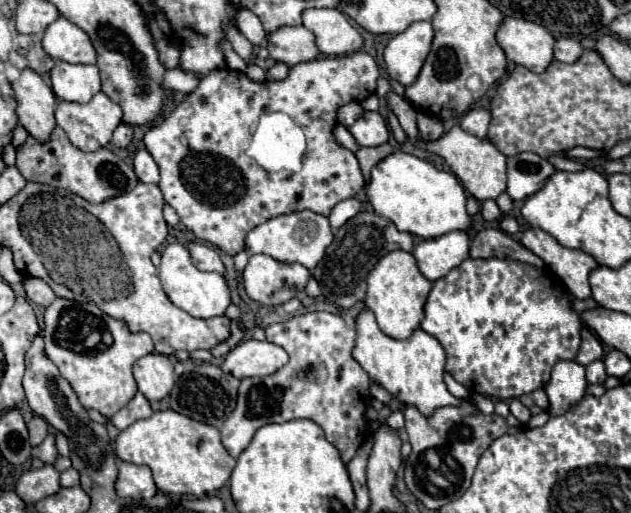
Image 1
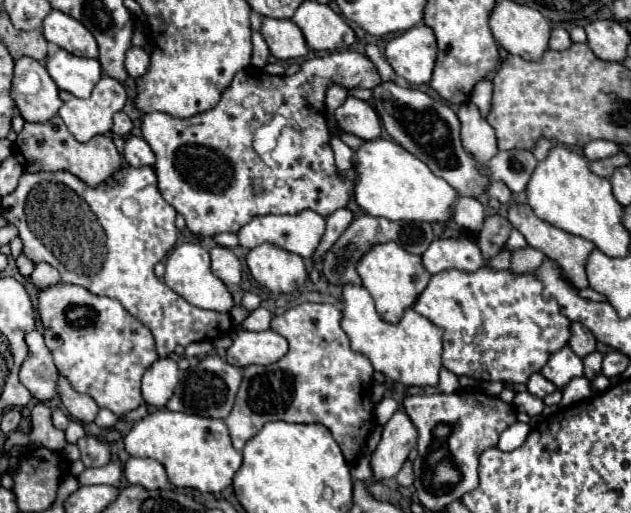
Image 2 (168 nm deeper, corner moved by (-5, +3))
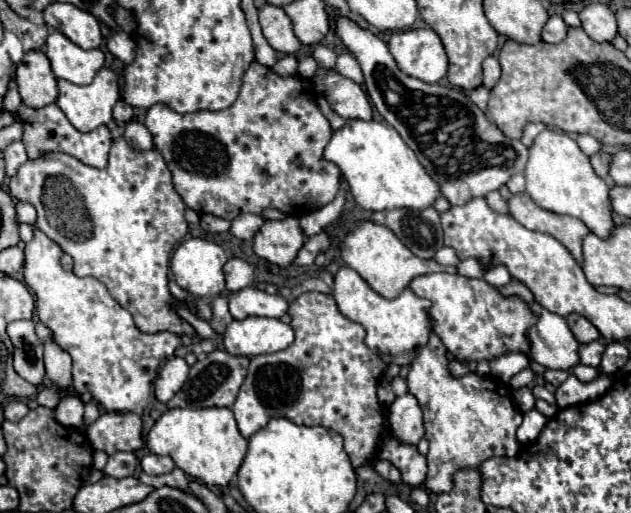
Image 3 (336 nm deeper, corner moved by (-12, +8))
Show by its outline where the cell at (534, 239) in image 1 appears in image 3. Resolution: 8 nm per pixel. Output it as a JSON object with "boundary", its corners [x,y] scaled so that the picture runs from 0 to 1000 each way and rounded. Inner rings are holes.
{"boundary":[[[834,374],[815,378],[805,390],[805,405],[808,405],[808,421],[818,433],[824,433],[830,444],[878,460],[887,476],[894,476],[900,483],[900,491],[910,499],[910,507],[916,515],[926,511],[922,468],[935,452],[926,433],[919,433],[906,421],[887,421],[887,417],[878,417],[878,413],[868,413],[868,409],[849,402]]]}

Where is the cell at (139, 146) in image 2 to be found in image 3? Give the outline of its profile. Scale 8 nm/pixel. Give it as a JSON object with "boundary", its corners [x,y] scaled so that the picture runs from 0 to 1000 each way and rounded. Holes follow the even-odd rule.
{"boundary":[[[212,234],[203,238],[203,242],[200,242],[197,269],[200,269],[200,277],[203,277],[203,285],[206,285],[209,292],[228,296],[228,292],[241,292],[241,288],[244,288],[241,261],[238,261],[235,250],[231,250],[228,242],[222,242],[222,238],[212,238]]]}

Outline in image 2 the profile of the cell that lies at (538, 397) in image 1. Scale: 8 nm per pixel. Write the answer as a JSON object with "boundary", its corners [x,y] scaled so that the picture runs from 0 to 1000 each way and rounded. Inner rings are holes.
{"boundary":[[[845,727],[842,735],[838,735],[838,743],[835,743],[835,762],[838,766],[845,766],[845,770],[851,770],[851,774],[864,774],[864,770],[870,770],[870,766],[876,766],[883,754],[873,747],[873,743],[867,743],[861,731],[854,731],[854,727]]]}

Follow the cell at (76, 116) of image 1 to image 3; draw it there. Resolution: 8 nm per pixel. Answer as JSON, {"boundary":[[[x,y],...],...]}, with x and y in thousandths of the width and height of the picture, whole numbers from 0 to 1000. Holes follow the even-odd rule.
{"boundary":[[[162,133],[139,168],[120,168],[108,156],[92,156],[92,168],[95,168],[95,183],[89,203],[98,211],[98,218],[120,253],[146,257],[155,246],[165,246],[177,234],[177,211],[190,195],[190,164],[187,164],[187,144],[181,136]]]}

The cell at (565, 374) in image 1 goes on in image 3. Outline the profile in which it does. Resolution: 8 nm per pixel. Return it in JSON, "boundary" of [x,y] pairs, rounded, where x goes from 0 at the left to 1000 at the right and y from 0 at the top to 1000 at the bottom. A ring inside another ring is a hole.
{"boundary":[[[843,589],[843,604],[856,624],[840,643],[840,698],[875,721],[906,721],[919,706],[919,671],[903,647],[897,620],[868,608],[849,589]]]}

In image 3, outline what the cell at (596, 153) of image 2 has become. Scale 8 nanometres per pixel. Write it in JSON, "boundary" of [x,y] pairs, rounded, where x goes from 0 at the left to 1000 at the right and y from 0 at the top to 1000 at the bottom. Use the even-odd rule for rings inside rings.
{"boundary":[[[913,265],[913,277],[919,285],[919,292],[929,300],[929,304],[938,304],[945,296],[954,292],[954,281],[941,269],[941,265]]]}

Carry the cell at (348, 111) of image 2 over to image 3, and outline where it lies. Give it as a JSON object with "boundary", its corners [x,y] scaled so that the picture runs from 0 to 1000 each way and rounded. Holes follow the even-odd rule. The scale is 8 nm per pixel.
{"boundary":[[[504,136],[498,152],[504,179],[517,179],[523,211],[548,234],[590,234],[590,203],[574,168],[539,148],[536,140]]]}

